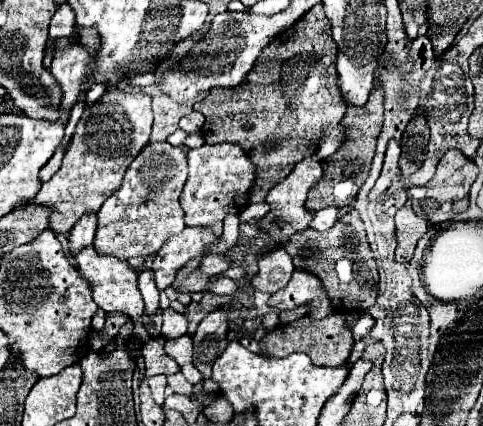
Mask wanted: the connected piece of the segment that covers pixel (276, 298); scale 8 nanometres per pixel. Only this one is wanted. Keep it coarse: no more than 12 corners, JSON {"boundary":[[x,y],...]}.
{"boundary":[[308,272],[292,274],[268,304],[292,310],[306,304],[320,320],[332,312],[320,280]]}

